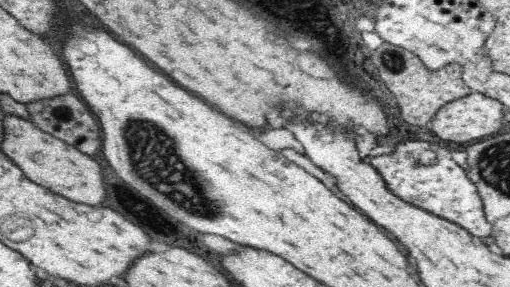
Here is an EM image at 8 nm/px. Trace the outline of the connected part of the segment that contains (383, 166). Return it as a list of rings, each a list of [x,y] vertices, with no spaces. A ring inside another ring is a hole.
[[[406,140],[396,146],[394,154],[376,156],[370,158],[370,162],[386,181],[388,190],[402,201],[450,220],[474,236],[480,238],[491,236],[492,225],[486,220],[484,203],[476,185],[446,148],[422,140]]]

